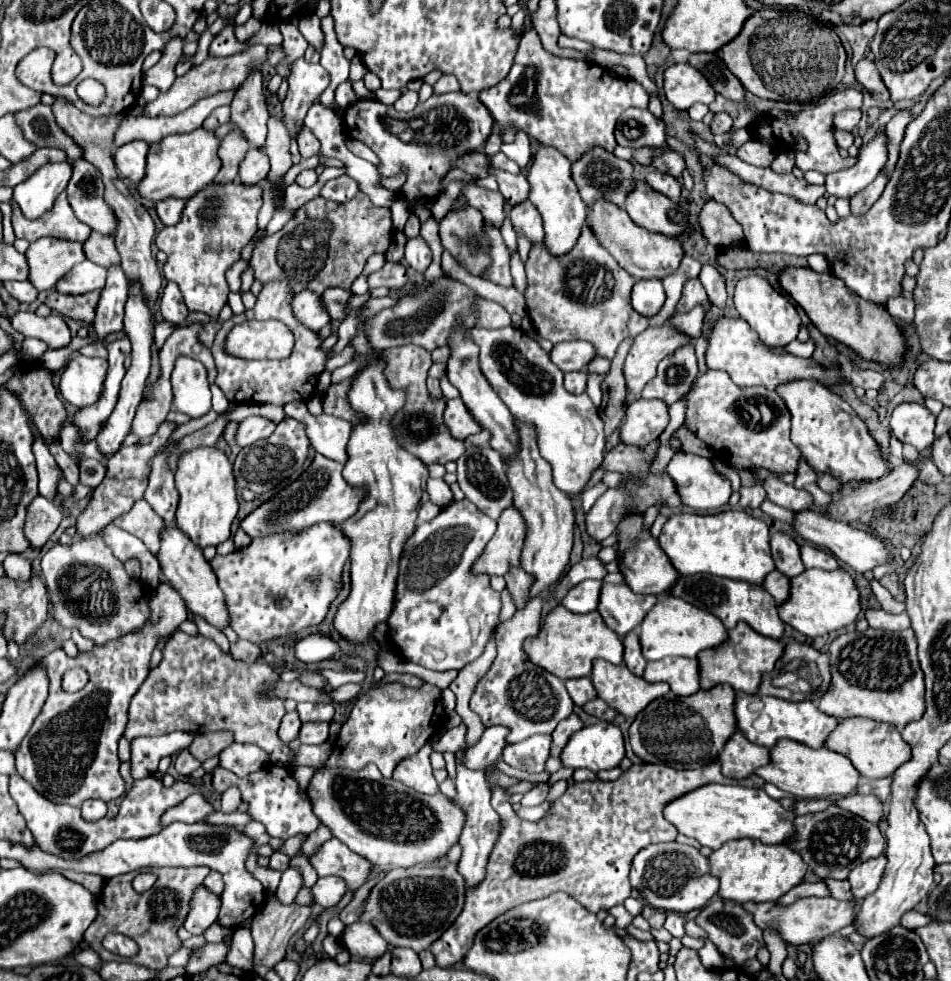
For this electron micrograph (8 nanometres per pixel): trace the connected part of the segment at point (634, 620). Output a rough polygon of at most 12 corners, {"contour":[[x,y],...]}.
{"contour":[[603,584],[597,612],[619,636],[657,602],[627,584]]}

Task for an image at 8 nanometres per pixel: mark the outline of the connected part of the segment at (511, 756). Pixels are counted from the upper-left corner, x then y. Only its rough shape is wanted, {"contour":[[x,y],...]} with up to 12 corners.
{"contour":[[551,736],[505,746],[503,760],[519,770],[545,770]]}

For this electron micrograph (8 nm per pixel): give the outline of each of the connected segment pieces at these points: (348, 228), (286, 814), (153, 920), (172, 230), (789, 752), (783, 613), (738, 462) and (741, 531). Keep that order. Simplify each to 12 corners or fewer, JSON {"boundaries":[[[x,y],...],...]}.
{"boundaries":[[[313,198],[255,246],[263,284],[351,290],[391,210]],[[287,768],[245,778],[213,770],[213,788],[237,786],[269,836],[291,838],[319,826],[307,794]],[[151,868],[135,892],[129,872],[107,880],[85,940],[103,960],[109,932],[177,938],[209,868]],[[261,186],[193,196],[155,244],[189,312],[217,322]],[[779,740],[757,770],[805,800],[845,796],[859,784],[849,758]],[[813,568],[791,578],[781,620],[809,638],[861,612],[851,574]],[[707,370],[685,424],[735,470],[795,474],[777,392]],[[739,510],[671,516],[659,546],[685,576],[761,586],[769,526]]]}

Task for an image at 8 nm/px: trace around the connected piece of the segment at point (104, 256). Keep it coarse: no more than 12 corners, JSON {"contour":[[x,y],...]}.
{"contour":[[99,232],[83,244],[87,260],[103,268],[119,264],[113,236]]}

